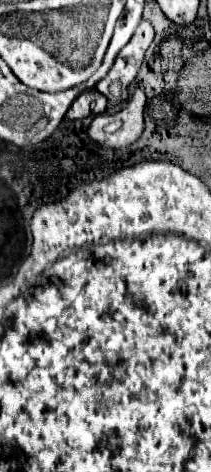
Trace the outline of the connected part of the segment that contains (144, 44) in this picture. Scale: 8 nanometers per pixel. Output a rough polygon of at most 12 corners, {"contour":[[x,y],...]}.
{"contour":[[143,20],[119,52],[109,74],[95,86],[109,104],[119,104],[109,84],[121,80],[123,96],[135,80],[153,42],[153,28]]}

